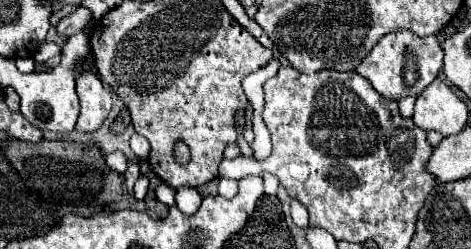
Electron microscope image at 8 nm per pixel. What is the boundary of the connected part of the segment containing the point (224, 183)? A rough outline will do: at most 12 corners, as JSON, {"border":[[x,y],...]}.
{"border":[[219,180],[219,194],[233,198],[237,194],[237,180]]}

